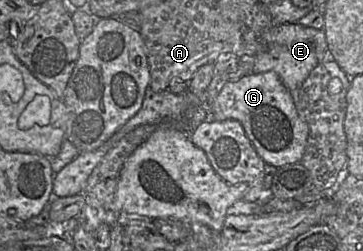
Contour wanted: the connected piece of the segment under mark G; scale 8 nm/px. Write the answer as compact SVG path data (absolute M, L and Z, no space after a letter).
M274 71L248 74L238 81L227 82L212 106L212 120L239 121L257 153L265 163L282 167L300 163L308 138L308 125L300 117L290 91Z

